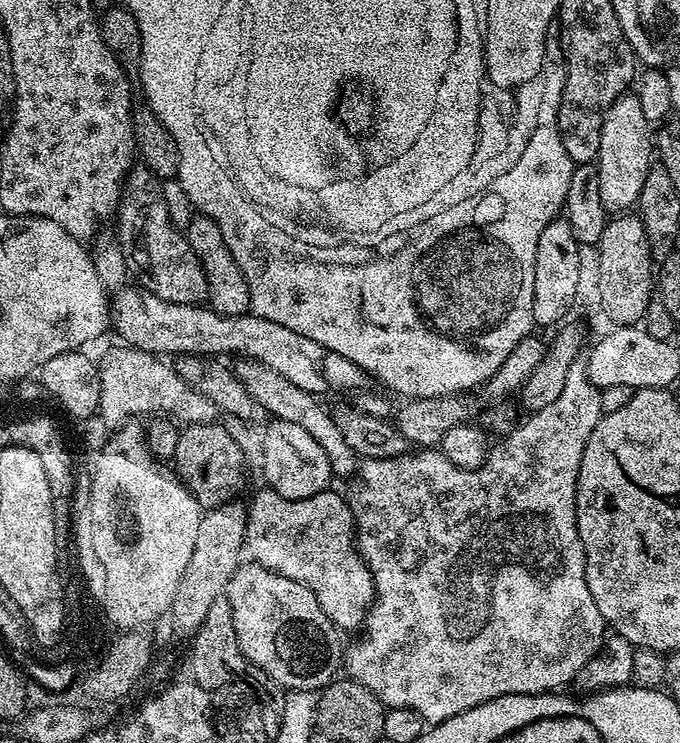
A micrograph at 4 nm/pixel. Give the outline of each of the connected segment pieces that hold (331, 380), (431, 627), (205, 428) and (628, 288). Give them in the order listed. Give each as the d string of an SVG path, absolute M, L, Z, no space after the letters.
M139 286L125 287L118 297L120 321L116 328L124 338L123 343L144 352L163 354L168 358L176 358L181 354L224 358L227 352L233 352L233 357L257 360L270 366L270 370L278 370L282 378L313 394L360 394L370 383L368 372L362 370L362 366L350 362L350 358L342 358L342 354L326 350L322 342L314 342L314 338L305 338L303 334L297 334L286 326L278 326L278 322L270 322L261 316L221 316L208 306L175 304L158 298L152 292L145 292Z
M579 359L570 365L570 374L566 374L566 386L562 386L562 394L558 394L557 400L550 402L550 406L546 406L546 410L538 410L531 413L527 417L528 421L525 424L524 421L517 423L516 427L501 439L504 440L501 444L493 443L488 449L486 462L480 468L475 468L474 470L459 468L454 462L450 462L450 458L446 458L443 452L439 450L412 450L405 455L395 456L394 458L364 460L357 467L356 475L351 483L349 483L353 484L349 486L348 492L346 491L346 499L352 511L352 521L356 523L356 548L360 551L361 558L363 558L370 570L372 581L376 587L376 598L372 601L372 606L368 610L368 616L364 619L362 625L364 636L357 635L355 637L357 640L349 648L347 645L346 651L342 656L342 668L351 679L356 680L362 686L366 686L366 690L370 690L370 694L374 694L374 698L382 701L385 709L412 708L422 717L425 725L441 724L442 722L446 722L446 718L454 718L454 714L462 714L482 702L490 702L499 696L505 696L506 694L538 694L539 692L551 692L563 689L560 688L563 684L571 685L575 681L578 670L582 670L582 666L586 666L586 662L590 662L590 658L600 655L600 648L604 645L606 625L602 614L598 610L598 606L594 602L594 594L590 594L588 583L586 582L584 551L582 550L582 542L578 538L578 526L576 525L576 487L578 486L578 470L582 466L582 450L586 450L586 442L590 439L590 433L594 430L594 426L598 426L600 417L603 415L600 389L590 383L587 378L585 361Z
M220 422L187 425L178 438L174 468L204 510L237 499L244 488L244 452Z
M616 214L602 230L598 245L599 285L601 302L599 311L604 311L616 326L639 325L644 319L648 303L654 299L654 268L652 244L646 234L646 226L636 214Z

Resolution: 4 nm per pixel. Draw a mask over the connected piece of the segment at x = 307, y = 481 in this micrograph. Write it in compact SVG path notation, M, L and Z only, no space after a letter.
M273 419L263 429L264 445L260 448L260 460L264 463L267 487L274 489L282 498L301 500L325 491L328 480L333 479L332 467L326 458L326 450L302 426L294 422Z

